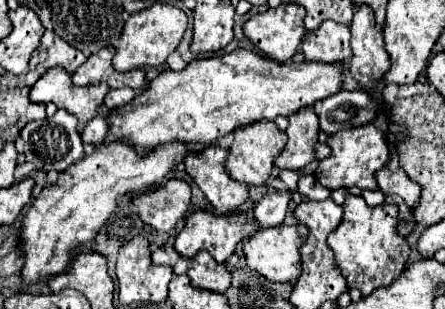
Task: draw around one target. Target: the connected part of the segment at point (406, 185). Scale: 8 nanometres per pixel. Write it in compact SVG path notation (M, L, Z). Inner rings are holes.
M392 148L392 156L390 156L388 166L382 168L382 170L378 170L376 180L378 180L380 190L386 196L398 194L408 204L408 208L416 208L418 206L418 202L420 202L420 186L416 182L412 182L408 178L408 174L400 168L398 156L396 156L394 148Z

